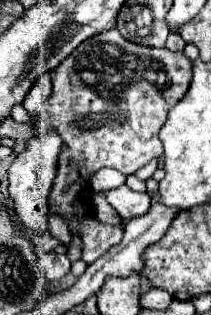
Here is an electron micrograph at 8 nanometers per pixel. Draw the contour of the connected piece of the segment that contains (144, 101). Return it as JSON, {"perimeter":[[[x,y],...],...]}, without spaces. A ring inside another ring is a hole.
{"perimeter":[[[111,29],[107,33],[91,37],[91,41],[83,41],[83,45],[79,45],[79,49],[75,49],[75,53],[67,57],[67,61],[61,61],[59,67],[51,71],[51,81],[53,81],[53,93],[47,101],[47,113],[51,127],[63,141],[63,147],[59,153],[57,177],[49,195],[49,205],[53,215],[59,215],[69,225],[69,231],[81,237],[81,251],[83,251],[81,259],[87,265],[91,265],[103,253],[107,253],[107,249],[119,245],[119,241],[123,239],[123,229],[119,225],[101,223],[95,217],[93,205],[91,201],[87,201],[91,195],[89,179],[103,167],[119,169],[121,173],[129,175],[147,165],[151,159],[159,159],[163,155],[159,131],[167,121],[169,109],[177,105],[179,99],[189,89],[191,61],[185,57],[185,53],[135,45],[123,39],[117,29]],[[75,205],[81,205],[83,211],[79,213]]]}

